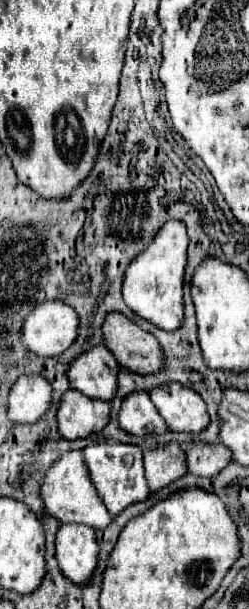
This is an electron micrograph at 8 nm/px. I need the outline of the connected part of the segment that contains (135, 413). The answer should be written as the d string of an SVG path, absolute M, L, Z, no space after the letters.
M145 390L131 392L131 396L123 398L117 420L125 432L135 434L135 436L163 434L169 430L165 420L157 414L157 410Z

